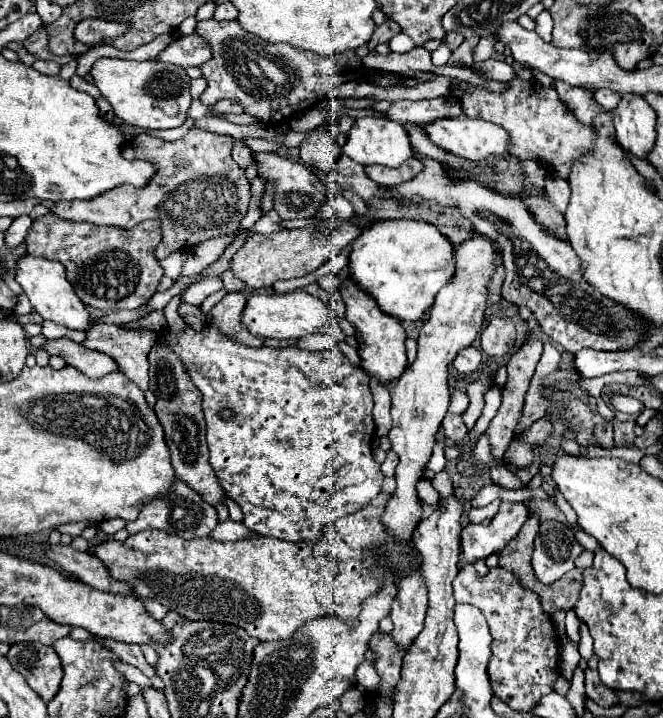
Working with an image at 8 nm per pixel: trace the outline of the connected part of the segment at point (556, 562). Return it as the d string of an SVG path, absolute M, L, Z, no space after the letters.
M543 522L535 538L533 570L543 584L559 580L563 574L575 568L575 558L585 548L577 542L575 530L565 522Z

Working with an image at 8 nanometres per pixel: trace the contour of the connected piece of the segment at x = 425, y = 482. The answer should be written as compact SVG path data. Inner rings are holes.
M426 478L421 479L416 485L418 496L424 503L437 506L439 504L440 495L434 488L430 487L432 487L431 480Z

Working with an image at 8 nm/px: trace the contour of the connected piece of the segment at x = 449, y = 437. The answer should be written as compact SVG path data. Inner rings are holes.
M447 414L443 420L443 434L445 434L445 440L449 446L461 444L461 440L467 436L467 426L463 424L461 416Z

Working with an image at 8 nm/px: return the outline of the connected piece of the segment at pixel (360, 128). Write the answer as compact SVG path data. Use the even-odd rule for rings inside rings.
M357 118L347 134L347 144L343 146L343 152L363 166L383 164L397 168L405 160L413 158L413 148L409 144L409 136L403 130L403 126L393 120L379 120L379 118Z

